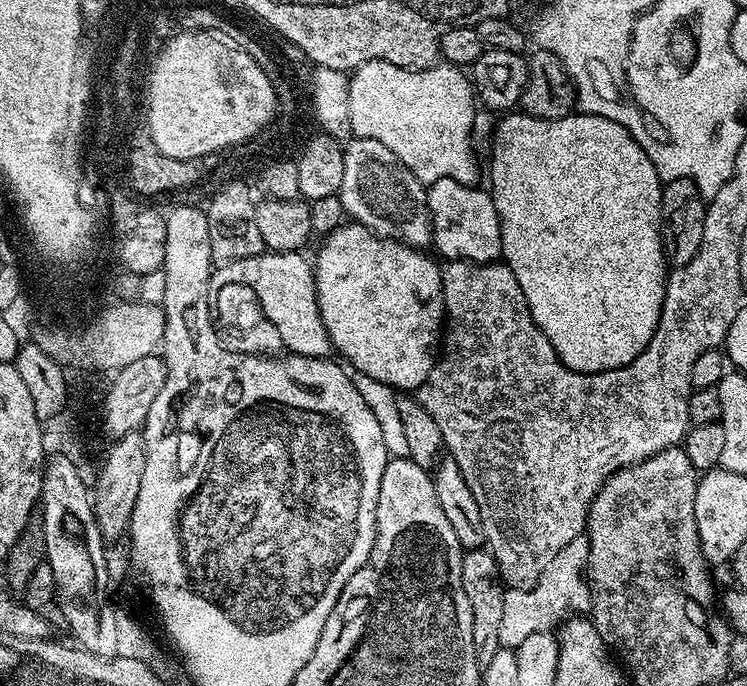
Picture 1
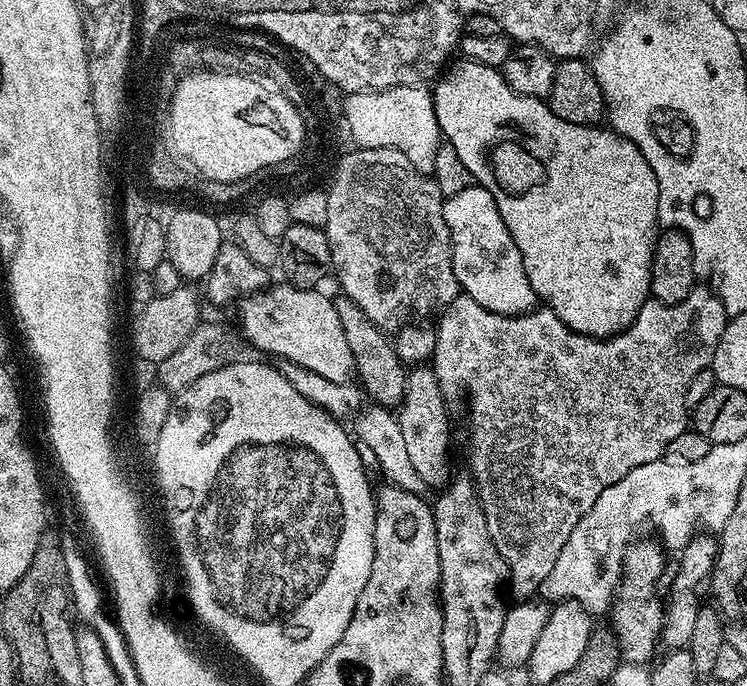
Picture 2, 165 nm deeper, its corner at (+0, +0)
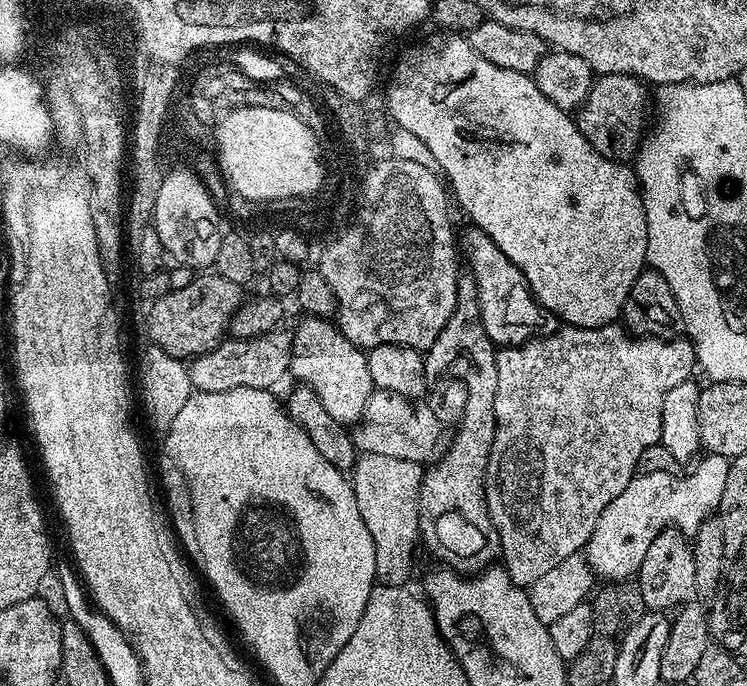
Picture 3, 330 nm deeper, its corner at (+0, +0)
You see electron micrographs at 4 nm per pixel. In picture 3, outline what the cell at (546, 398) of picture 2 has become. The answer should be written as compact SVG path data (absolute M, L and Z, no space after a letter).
M613 322L603 324L600 328L573 328L571 326L557 327L555 332L551 332L549 336L538 336L534 340L527 340L519 346L504 346L496 353L496 365L498 366L498 390L494 394L494 422L496 429L494 430L494 446L488 455L488 469L486 470L486 478L484 479L484 489L486 490L486 502L490 510L490 518L494 522L494 526L498 530L498 538L500 539L500 555L502 557L502 567L508 571L510 578L515 584L521 586L530 586L534 582L538 582L538 578L542 578L542 574L548 573L553 566L558 566L558 562L566 562L566 558L577 555L587 544L590 534L594 534L594 526L598 522L598 518L602 514L602 510L606 510L606 506L610 506L610 502L614 502L614 498L618 498L618 494L622 494L622 490L626 490L626 486L632 481L633 476L637 475L636 466L638 458L642 458L642 450L646 450L646 446L654 446L660 443L660 431L662 430L662 406L666 402L666 393L674 390L674 386L678 386L678 382L689 379L693 375L692 368L697 367L696 351L692 345L691 339L676 340L677 338L657 338L655 336L635 337L631 332L625 330L619 323Z

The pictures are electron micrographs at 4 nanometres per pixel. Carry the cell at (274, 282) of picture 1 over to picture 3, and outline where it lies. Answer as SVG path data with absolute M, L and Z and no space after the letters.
M316 314L304 318L301 324L295 325L295 329L296 333L292 343L291 375L293 377L296 375L295 379L299 383L310 386L310 390L314 390L314 394L318 394L318 399L322 401L322 406L326 406L326 411L330 413L330 418L334 418L334 422L345 426L355 426L362 418L362 414L366 410L366 402L374 391L365 349L350 343L331 319L321 318Z

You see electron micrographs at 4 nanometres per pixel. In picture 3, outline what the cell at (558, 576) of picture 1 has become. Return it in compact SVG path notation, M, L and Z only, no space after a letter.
M711 454L703 457L705 460L693 470L689 476L685 474L673 474L671 472L659 472L658 474L646 474L645 472L633 476L632 481L602 510L598 522L594 526L594 534L590 534L587 544L582 552L589 566L601 581L627 580L635 577L642 566L642 558L646 558L646 550L650 550L650 542L658 538L658 534L665 528L673 527L677 532L695 534L700 531L704 521L719 509L722 502L722 490L726 490L726 474L730 463L727 456L714 456Z

